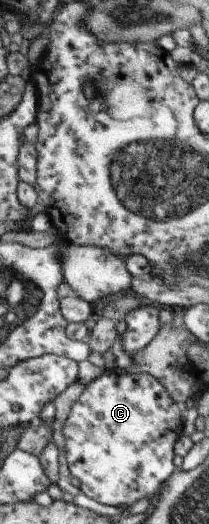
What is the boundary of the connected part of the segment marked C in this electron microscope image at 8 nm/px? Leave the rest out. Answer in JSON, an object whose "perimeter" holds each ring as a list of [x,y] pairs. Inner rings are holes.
{"perimeter":[[[117,367],[112,368],[111,372],[104,372],[99,378],[87,384],[80,397],[72,405],[69,415],[62,426],[67,465],[71,475],[79,479],[80,491],[97,502],[114,507],[128,507],[129,505],[134,505],[140,499],[149,499],[151,503],[155,504],[164,483],[172,478],[174,471],[176,471],[176,463],[174,461],[178,457],[176,456],[176,451],[174,451],[174,445],[180,439],[180,435],[184,433],[184,425],[182,425],[184,423],[184,411],[186,411],[186,403],[176,403],[173,396],[166,389],[166,386],[162,385],[156,377],[148,375],[148,373],[134,373],[134,375],[130,375],[127,370],[121,370]]]}

